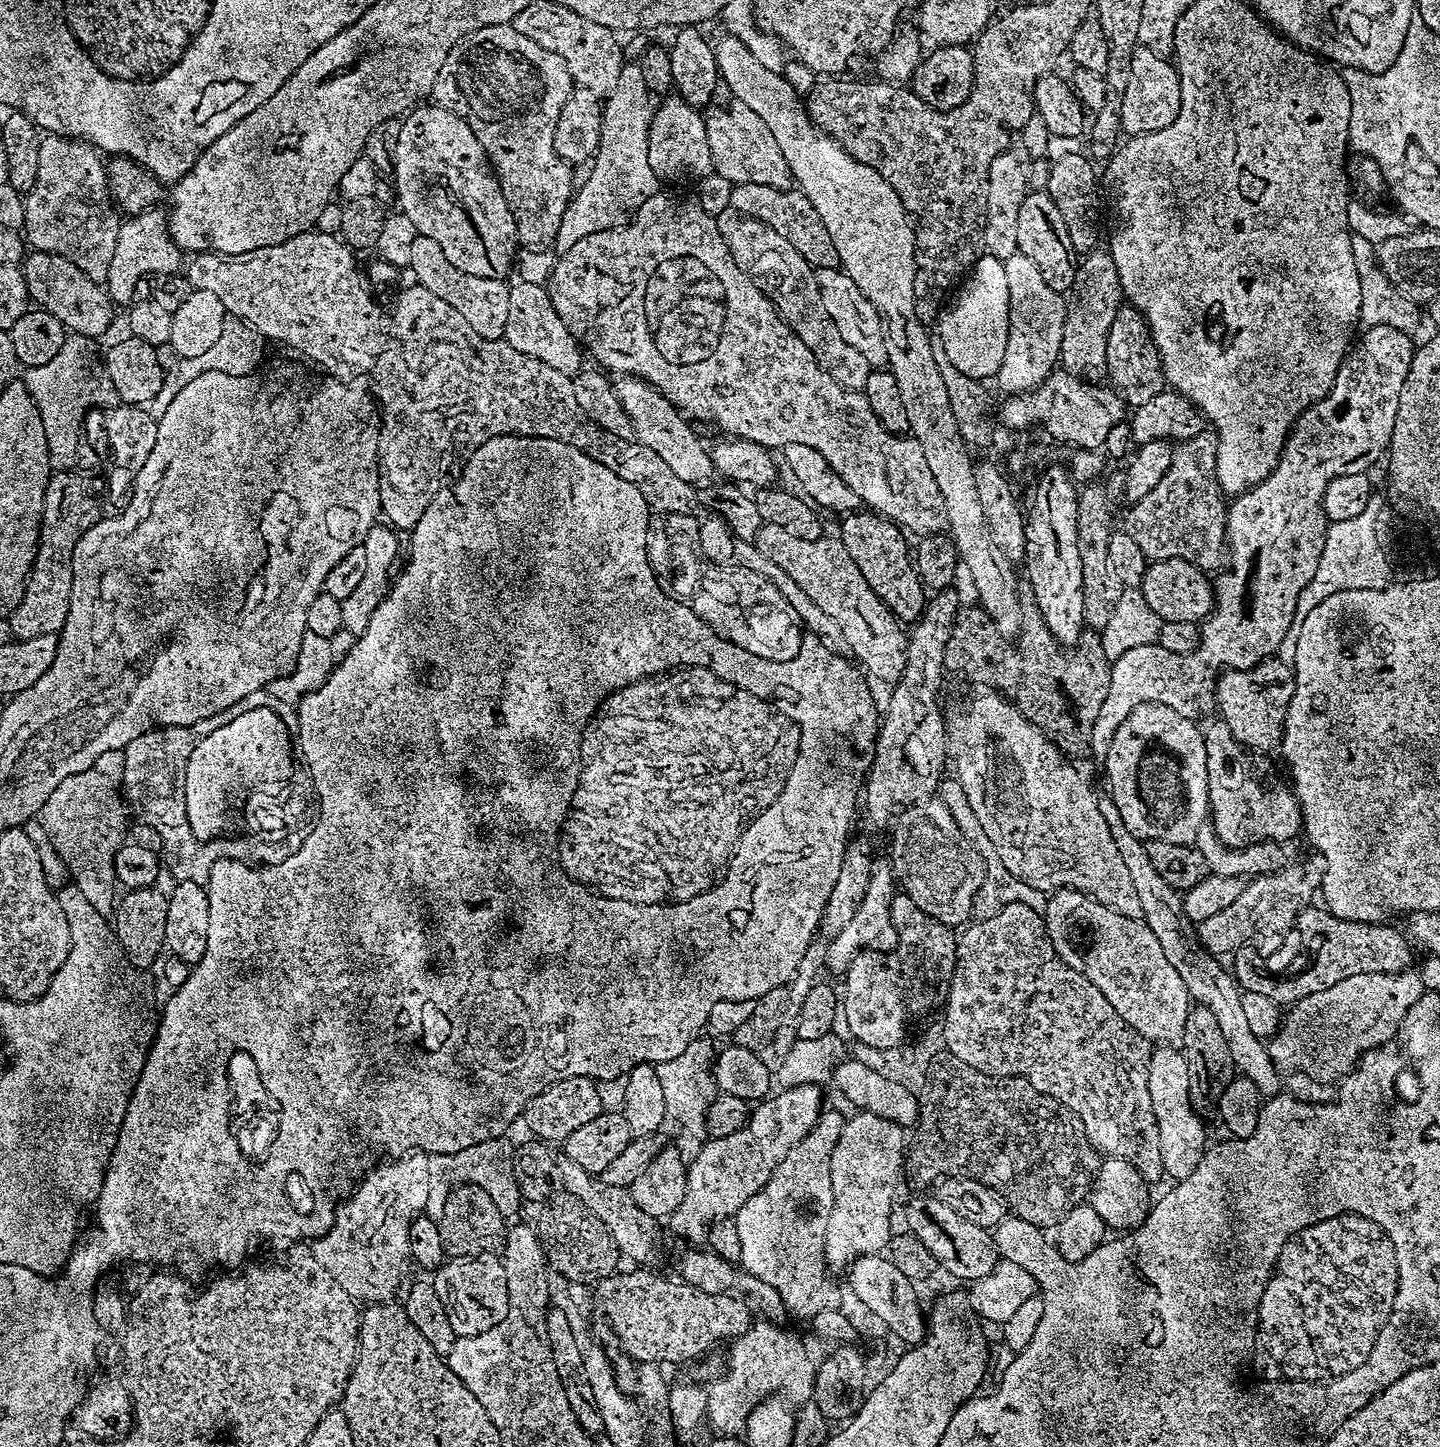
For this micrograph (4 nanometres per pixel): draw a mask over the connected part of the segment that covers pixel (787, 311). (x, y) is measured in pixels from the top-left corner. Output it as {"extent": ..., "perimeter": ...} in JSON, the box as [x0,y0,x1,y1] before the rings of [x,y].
{"extent":[716,211,874,392],"perimeter":[[[726,211],[721,216],[716,217],[722,238],[726,246],[732,251],[732,257],[738,262],[738,266],[743,272],[748,273],[753,280],[759,282],[764,291],[767,292],[784,321],[810,346],[816,361],[838,382],[843,388],[849,388],[855,392],[861,391],[866,386],[866,378],[874,369],[838,334],[838,326],[834,326],[834,318],[826,314],[822,306],[822,294],[816,281],[816,272],[811,264],[806,262],[778,230],[770,230],[766,222],[758,222],[749,216],[743,216],[741,212]]]}

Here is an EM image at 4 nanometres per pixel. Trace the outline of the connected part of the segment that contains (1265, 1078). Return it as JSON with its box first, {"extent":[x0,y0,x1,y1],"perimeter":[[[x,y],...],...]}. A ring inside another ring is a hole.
{"extent":[1097,794,1281,1098],"perimeter":[[[1104,794],[1097,799],[1098,810],[1102,810],[1102,818],[1106,820],[1106,826],[1110,826],[1110,838],[1117,847],[1118,854],[1125,863],[1126,870],[1129,871],[1130,879],[1133,881],[1134,894],[1137,895],[1138,904],[1141,913],[1141,919],[1150,927],[1154,933],[1154,938],[1161,944],[1162,954],[1169,961],[1169,965],[1178,973],[1178,978],[1182,978],[1182,986],[1186,986],[1189,997],[1197,1005],[1208,1008],[1211,1014],[1218,1020],[1218,1028],[1222,1030],[1222,1035],[1229,1044],[1230,1058],[1233,1060],[1235,1071],[1239,1075],[1250,1078],[1250,1082],[1254,1082],[1254,1086],[1258,1086],[1261,1097],[1271,1098],[1281,1091],[1280,1076],[1281,1069],[1277,1068],[1276,1063],[1270,1058],[1267,1043],[1261,1037],[1254,1034],[1254,1030],[1250,1030],[1250,1022],[1246,1022],[1246,1014],[1242,1011],[1242,1000],[1240,998],[1241,989],[1238,987],[1231,971],[1227,967],[1223,968],[1223,964],[1219,959],[1209,955],[1207,951],[1198,943],[1195,927],[1184,913],[1184,903],[1181,893],[1172,888],[1168,882],[1150,863],[1150,856],[1146,853],[1145,843],[1136,836],[1132,835],[1127,829],[1126,824],[1122,822],[1122,814],[1118,814],[1118,806],[1114,806],[1111,795]]]}

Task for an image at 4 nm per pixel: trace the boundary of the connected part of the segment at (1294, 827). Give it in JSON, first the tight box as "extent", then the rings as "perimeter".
{"extent":[1203,718,1301,848],"perimeter":[[[1219,718],[1203,725],[1204,745],[1206,746],[1206,782],[1208,783],[1208,810],[1210,823],[1216,832],[1216,837],[1227,848],[1244,848],[1247,844],[1257,844],[1263,840],[1285,842],[1292,840],[1301,833],[1300,804],[1296,794],[1287,783],[1280,781],[1278,773],[1272,769],[1272,764],[1263,752],[1254,752],[1246,747],[1234,734],[1230,734],[1230,726]]]}

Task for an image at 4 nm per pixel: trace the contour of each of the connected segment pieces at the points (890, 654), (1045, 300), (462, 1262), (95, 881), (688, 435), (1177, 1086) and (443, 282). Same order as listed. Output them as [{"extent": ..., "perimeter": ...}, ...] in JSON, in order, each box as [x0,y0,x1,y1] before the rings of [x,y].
[{"extent":[754,523,908,686],"perimeter":[[[765,523],[758,530],[754,543],[765,558],[782,566],[782,570],[786,570],[786,574],[790,574],[790,578],[794,578],[806,594],[810,594],[810,599],[818,602],[818,607],[838,622],[842,641],[852,647],[851,655],[858,661],[859,667],[873,681],[881,680],[885,686],[891,686],[900,679],[906,666],[908,637],[905,629],[900,629],[903,628],[901,621],[880,601],[880,596],[870,590],[866,578],[862,578],[862,570],[858,570],[846,546],[842,546],[838,538],[832,537],[831,540],[830,536],[825,534],[818,540],[807,540],[789,534],[782,526]]]},{"extent":[996,251,1066,393],"perimeter":[[[1017,251],[1004,261],[1006,286],[1010,288],[1010,314],[1008,315],[1008,342],[1004,361],[996,373],[1001,393],[1031,392],[1047,380],[1057,367],[1062,346],[1066,300],[1042,278],[1042,270],[1026,254]]]},{"extent":[431,1255,508,1337],"perimeter":[[[495,1255],[457,1256],[445,1259],[431,1277],[432,1288],[446,1306],[446,1318],[454,1326],[457,1337],[477,1336],[490,1326],[498,1326],[506,1318],[508,1291],[506,1290],[506,1270],[503,1259]]]},{"extent":[38,750,126,914],"perimeter":[[[106,750],[106,752],[97,758],[95,762],[90,765],[90,767],[82,770],[78,776],[72,776],[68,780],[58,782],[58,786],[46,798],[46,802],[41,806],[38,813],[40,828],[45,832],[46,835],[48,835],[48,840],[50,843],[52,843],[53,850],[56,851],[58,855],[60,855],[61,862],[64,863],[66,867],[68,867],[68,872],[70,875],[72,875],[69,876],[71,883],[75,884],[78,890],[82,890],[86,894],[86,898],[90,900],[94,906],[94,910],[98,910],[99,912],[103,912],[105,914],[111,913],[114,908],[114,896],[112,900],[112,887],[117,887],[118,884],[116,878],[116,855],[118,854],[118,850],[122,847],[122,845],[126,843],[126,824],[124,828],[124,808],[126,812],[126,804],[122,799],[122,794],[120,791],[121,776],[123,774],[123,758],[124,753],[121,750]]]},{"extent":[615,375,716,488],"perimeter":[[[621,375],[615,381],[615,385],[619,401],[625,407],[626,414],[630,415],[630,420],[634,422],[636,439],[639,443],[658,455],[658,458],[662,459],[682,482],[695,488],[707,487],[713,483],[716,471],[711,451],[706,444],[705,446],[702,444],[687,417],[657,388],[636,376]]]},{"extent":[1148,1046,1204,1181],"perimeter":[[[1156,1046],[1148,1053],[1148,1086],[1150,1106],[1158,1124],[1158,1146],[1162,1150],[1164,1176],[1173,1181],[1186,1178],[1202,1158],[1204,1124],[1188,1097],[1187,1060],[1176,1046]]]},{"extent":[410,234,510,340],"perimeter":[[[417,234],[414,238],[414,247],[410,253],[410,272],[416,275],[415,283],[421,288],[430,290],[442,302],[454,306],[466,322],[482,338],[499,340],[503,337],[506,330],[506,318],[510,315],[510,287],[503,279],[495,280],[494,278],[478,278],[478,274],[466,274],[442,254],[442,246],[434,242],[434,238],[426,238]]]}]

